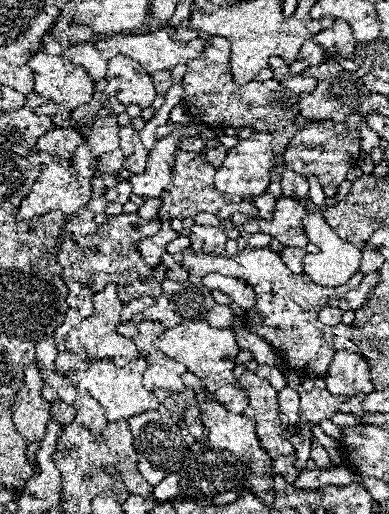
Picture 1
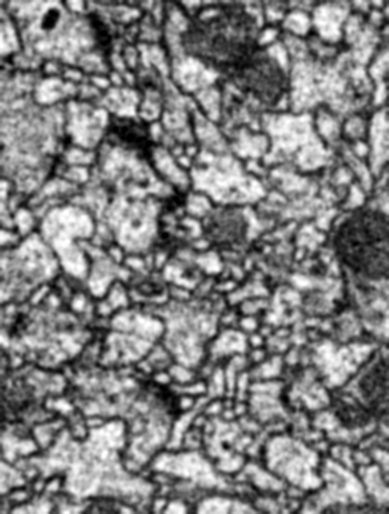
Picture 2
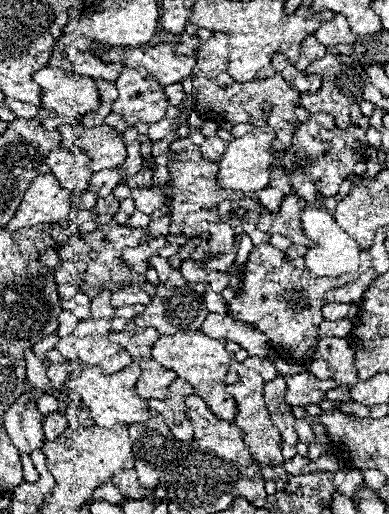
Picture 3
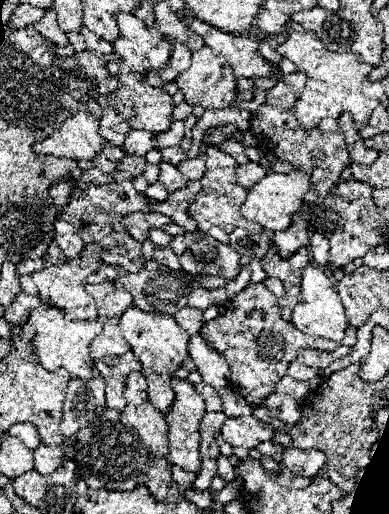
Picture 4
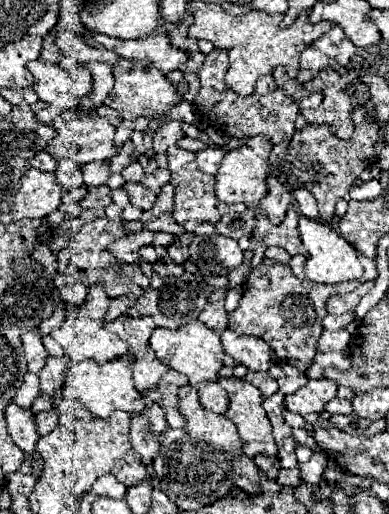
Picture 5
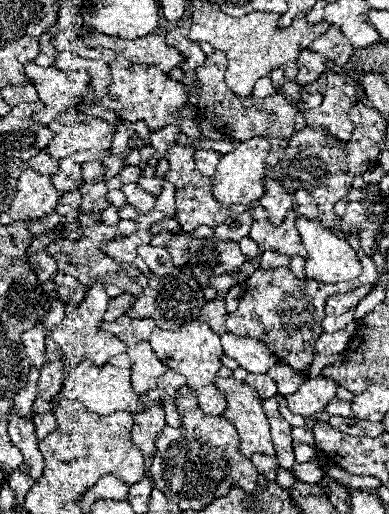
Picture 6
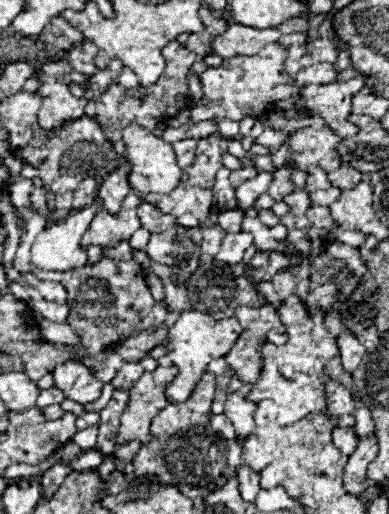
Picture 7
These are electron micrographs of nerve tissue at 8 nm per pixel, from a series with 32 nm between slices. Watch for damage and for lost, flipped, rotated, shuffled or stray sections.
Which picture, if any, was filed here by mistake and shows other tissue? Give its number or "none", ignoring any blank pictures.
none

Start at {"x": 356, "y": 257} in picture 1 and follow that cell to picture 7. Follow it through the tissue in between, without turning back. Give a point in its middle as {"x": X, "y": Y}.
{"x": 57, "y": 248}

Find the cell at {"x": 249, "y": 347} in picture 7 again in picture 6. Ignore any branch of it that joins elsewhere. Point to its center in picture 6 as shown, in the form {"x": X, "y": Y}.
{"x": 134, "y": 334}

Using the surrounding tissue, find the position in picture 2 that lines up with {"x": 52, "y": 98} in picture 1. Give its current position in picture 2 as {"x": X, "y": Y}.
{"x": 303, "y": 444}

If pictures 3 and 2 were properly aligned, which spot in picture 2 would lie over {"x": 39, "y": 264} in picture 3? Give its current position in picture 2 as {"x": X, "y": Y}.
{"x": 357, "y": 300}

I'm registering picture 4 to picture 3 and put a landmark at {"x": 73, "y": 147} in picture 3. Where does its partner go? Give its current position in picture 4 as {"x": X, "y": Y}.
{"x": 128, "y": 98}

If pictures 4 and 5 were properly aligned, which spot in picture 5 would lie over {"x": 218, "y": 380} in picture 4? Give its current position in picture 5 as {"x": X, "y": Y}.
{"x": 264, "y": 361}

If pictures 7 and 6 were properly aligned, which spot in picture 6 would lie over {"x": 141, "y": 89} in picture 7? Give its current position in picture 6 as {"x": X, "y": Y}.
{"x": 249, "y": 101}

